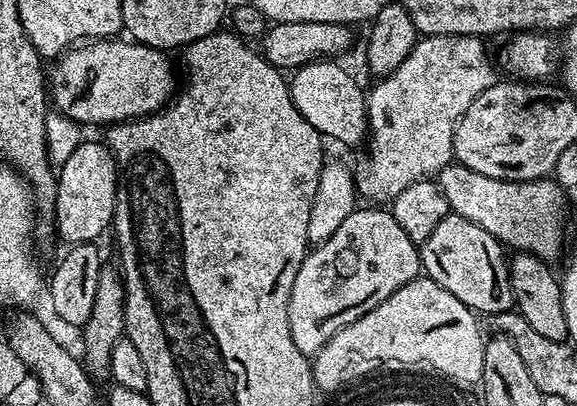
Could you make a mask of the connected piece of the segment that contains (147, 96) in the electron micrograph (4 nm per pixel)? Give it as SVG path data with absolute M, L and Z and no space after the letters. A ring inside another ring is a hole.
M95 39L72 47L49 69L49 97L54 108L80 126L110 127L158 113L176 92L175 73L162 49L130 39ZM87 89L87 97L79 97Z

